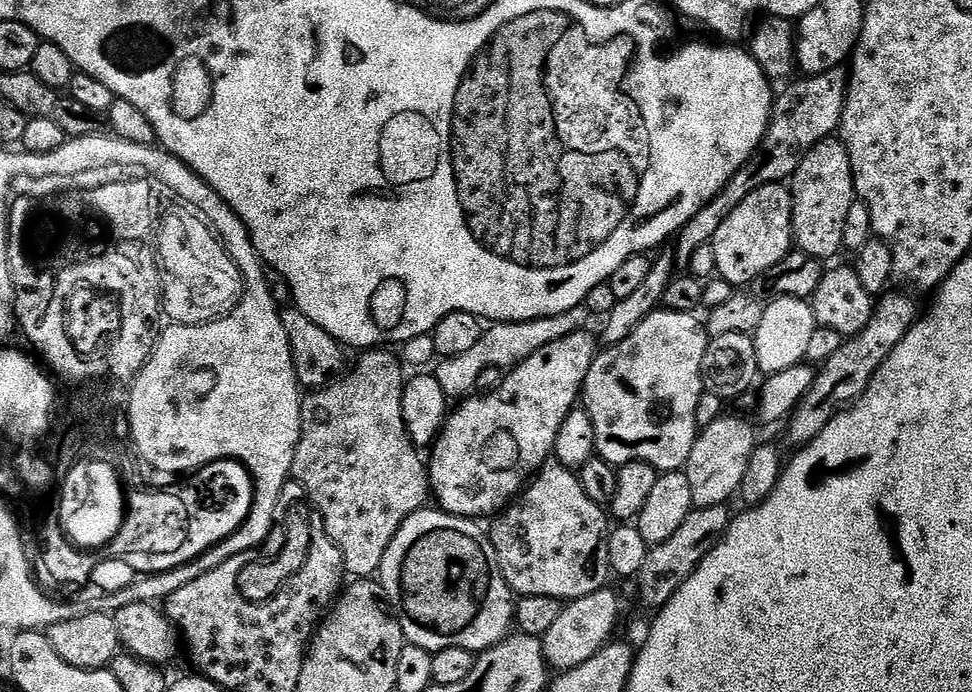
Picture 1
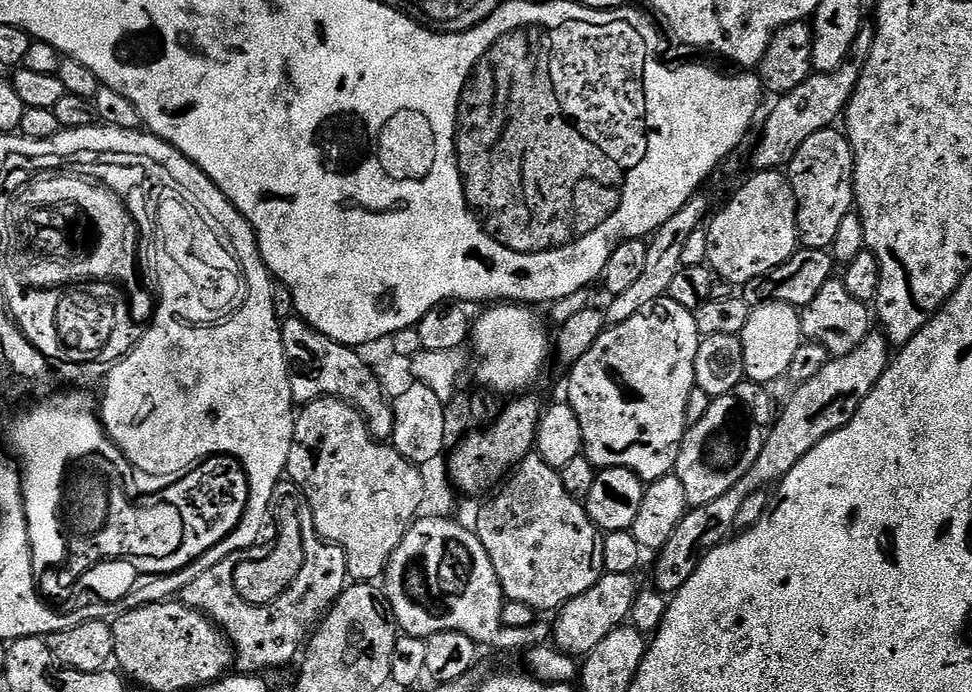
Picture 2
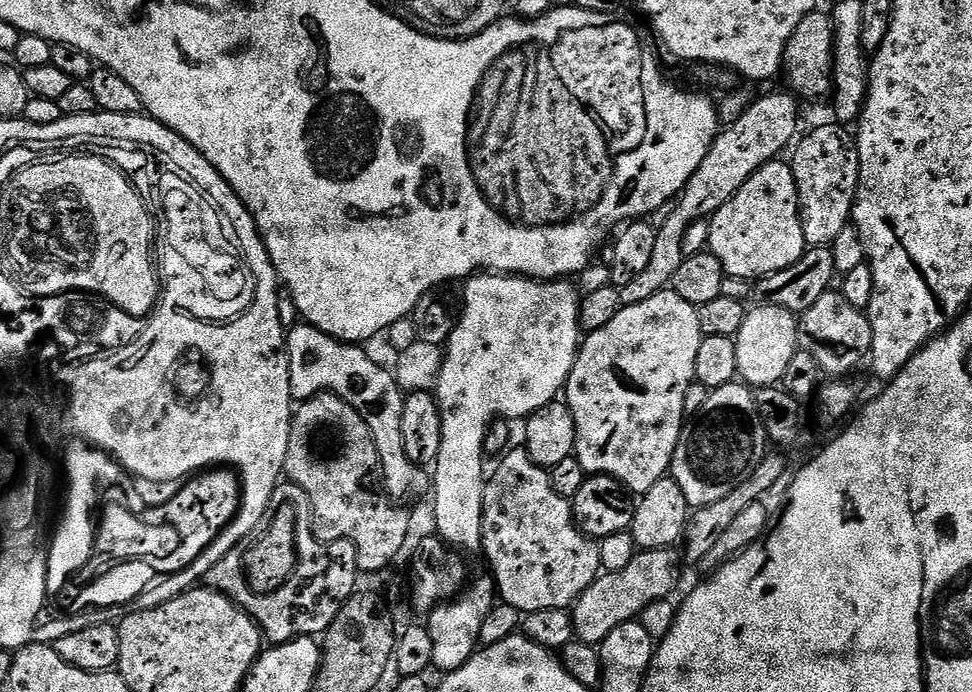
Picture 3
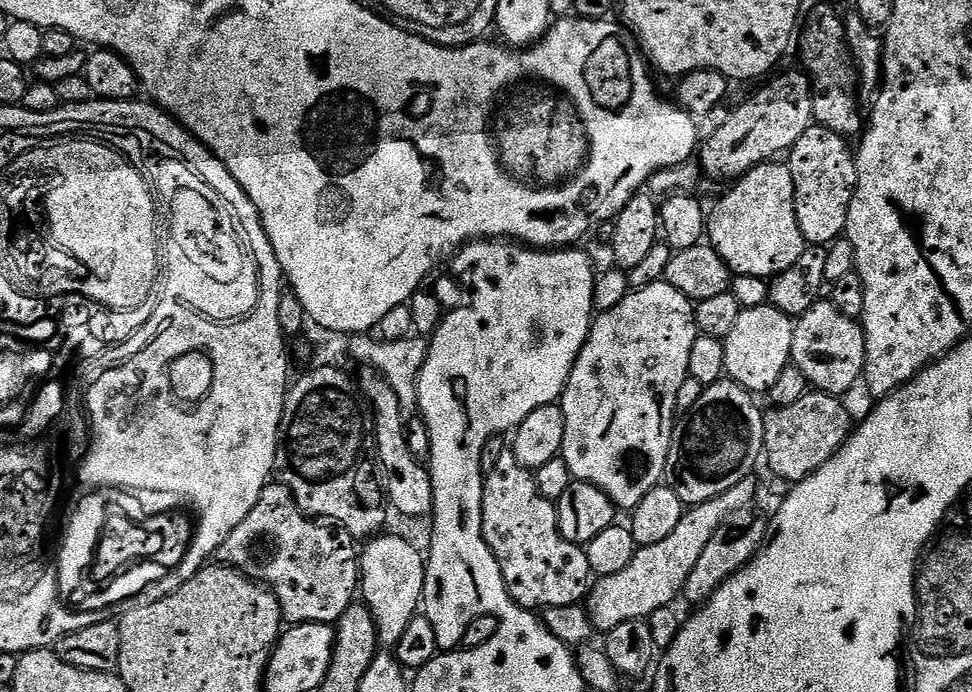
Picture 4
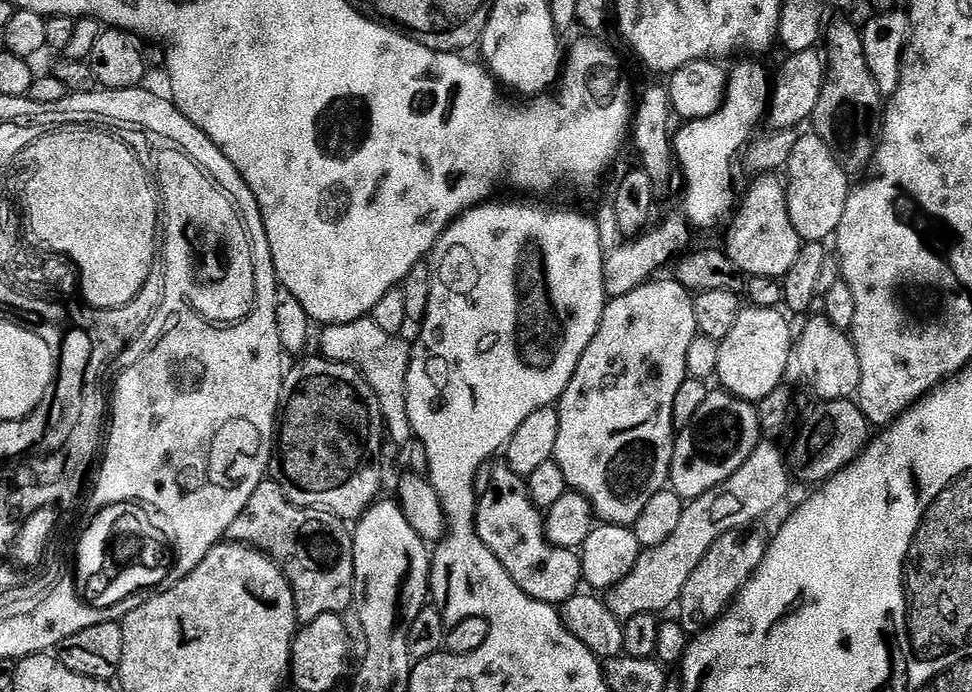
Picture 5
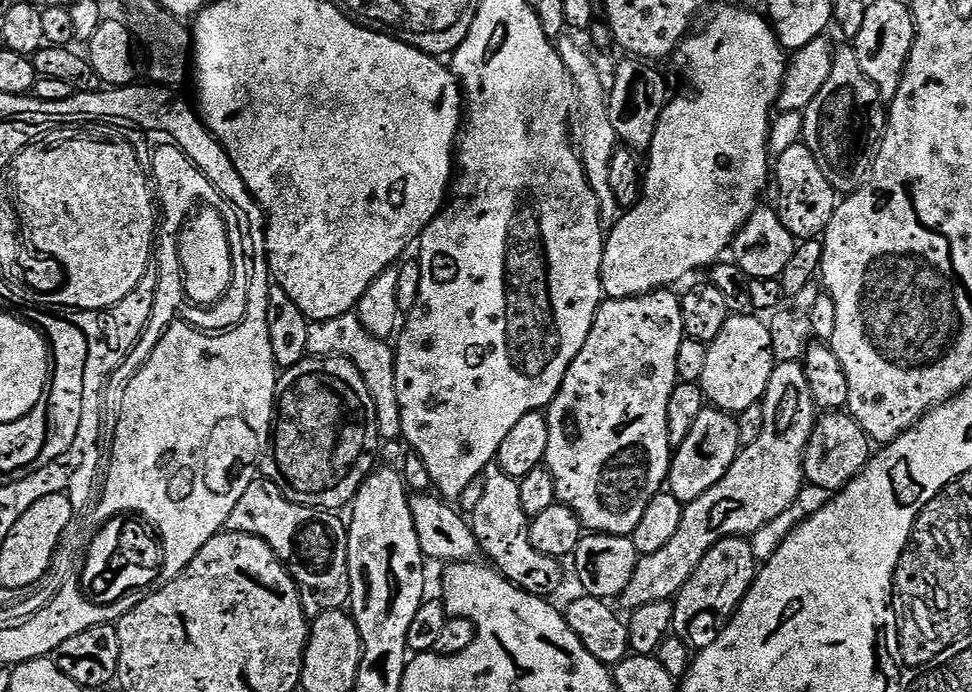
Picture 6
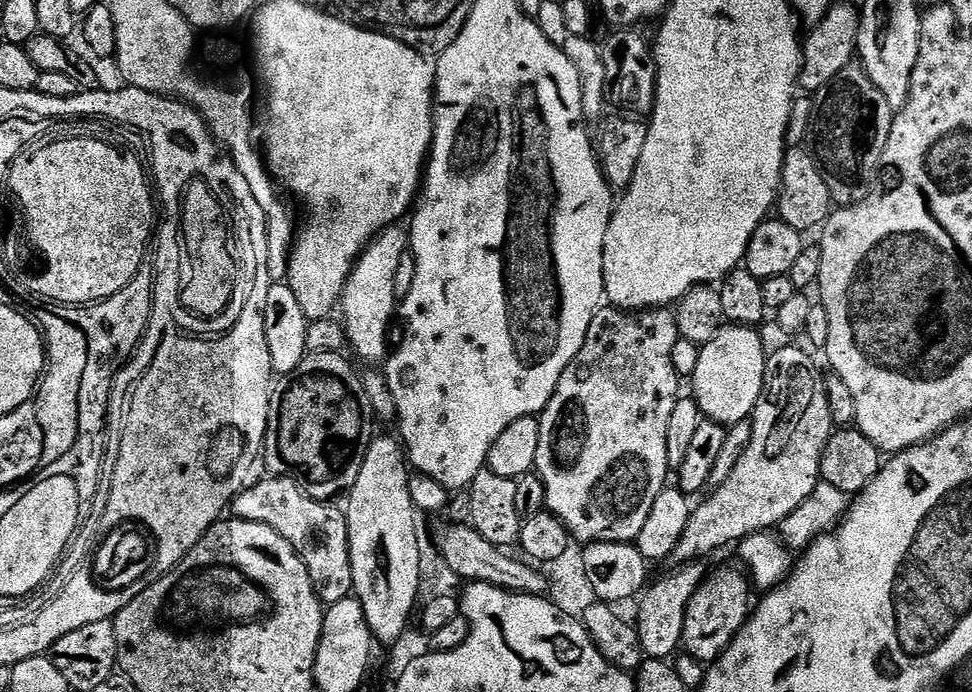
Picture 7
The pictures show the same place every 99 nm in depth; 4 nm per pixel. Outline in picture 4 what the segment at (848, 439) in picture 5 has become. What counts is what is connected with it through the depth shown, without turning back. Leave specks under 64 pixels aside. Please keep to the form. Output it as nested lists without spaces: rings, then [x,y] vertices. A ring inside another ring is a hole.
[[[809,390],[794,405],[773,407],[764,412],[764,454],[768,468],[780,480],[789,480],[795,486],[812,476],[834,454],[854,431],[854,420],[848,413],[845,401],[827,392]]]

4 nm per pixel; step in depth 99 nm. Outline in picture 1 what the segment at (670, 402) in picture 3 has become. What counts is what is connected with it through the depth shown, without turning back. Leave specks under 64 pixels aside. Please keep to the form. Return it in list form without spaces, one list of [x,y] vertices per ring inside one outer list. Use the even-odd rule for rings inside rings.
[[[657,310],[650,313],[644,321],[632,329],[621,344],[614,344],[605,347],[597,355],[596,360],[590,366],[590,374],[586,374],[584,379],[584,391],[582,393],[582,408],[588,413],[590,422],[594,426],[594,438],[596,439],[596,456],[613,466],[622,464],[633,464],[642,462],[655,468],[657,473],[678,472],[687,465],[690,458],[690,450],[694,446],[698,435],[698,427],[695,420],[695,411],[698,410],[698,402],[701,395],[705,393],[704,383],[702,382],[702,358],[708,349],[709,335],[705,325],[699,315],[691,312],[669,312],[667,310]]]

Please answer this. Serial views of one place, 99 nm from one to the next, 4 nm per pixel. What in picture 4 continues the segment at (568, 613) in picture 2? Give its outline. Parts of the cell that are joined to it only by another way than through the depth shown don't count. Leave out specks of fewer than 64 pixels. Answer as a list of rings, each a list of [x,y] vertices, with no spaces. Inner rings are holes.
[[[752,478],[743,480],[718,498],[689,507],[682,522],[678,522],[678,530],[674,530],[674,534],[670,534],[666,542],[658,542],[649,548],[637,547],[626,570],[599,577],[586,597],[586,609],[595,631],[607,634],[614,630],[614,626],[622,626],[622,622],[648,620],[659,608],[674,603],[676,596],[678,600],[694,566],[698,566],[698,558],[702,558],[702,550],[706,550],[706,542],[710,542],[719,528],[741,510],[751,509],[748,507],[751,506],[752,499],[754,504],[758,496],[754,481]]]

